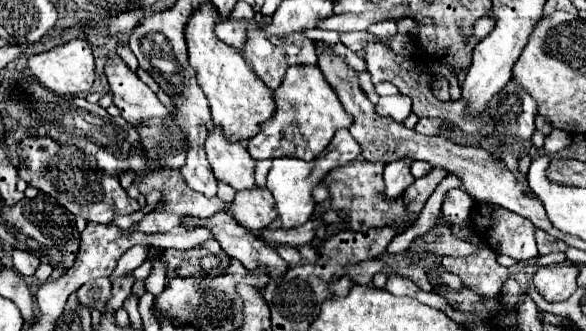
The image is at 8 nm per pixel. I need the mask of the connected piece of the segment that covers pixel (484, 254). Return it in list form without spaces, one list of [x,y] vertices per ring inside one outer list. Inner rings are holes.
[[[490,248],[478,250],[478,254],[466,258],[444,256],[442,266],[460,276],[462,284],[474,290],[480,298],[496,298],[508,276],[508,270],[496,262],[496,252]]]

